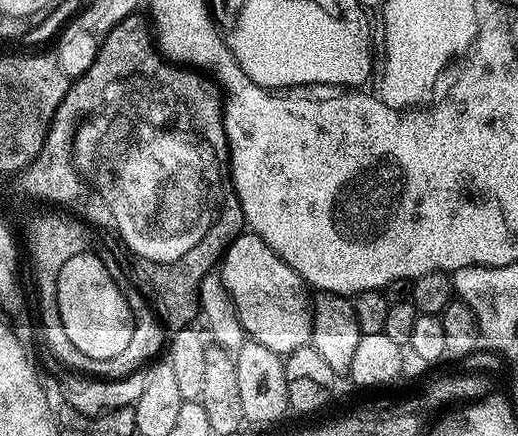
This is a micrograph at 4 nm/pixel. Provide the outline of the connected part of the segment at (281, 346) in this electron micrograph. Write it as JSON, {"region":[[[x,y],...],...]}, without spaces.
{"region":[[[244,232],[234,238],[221,263],[224,287],[228,289],[250,341],[265,344],[281,356],[292,354],[311,340],[313,302],[303,278],[265,240]]]}

